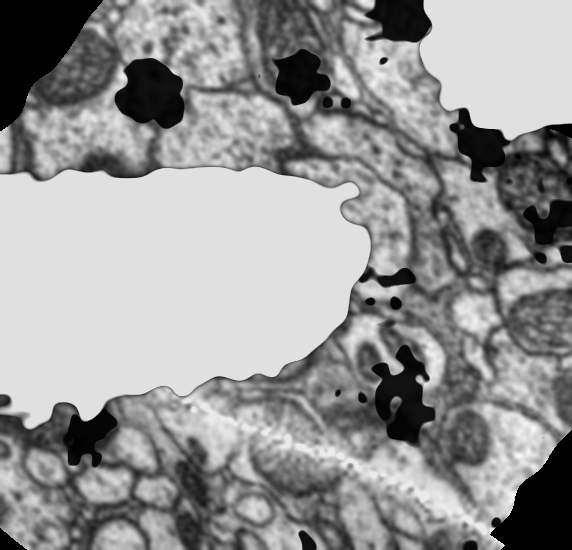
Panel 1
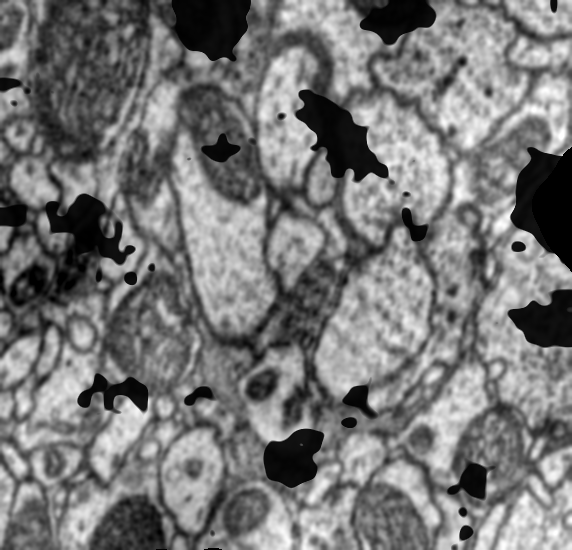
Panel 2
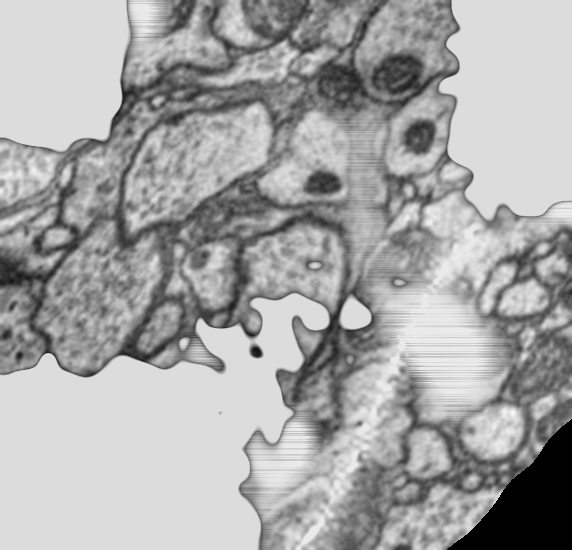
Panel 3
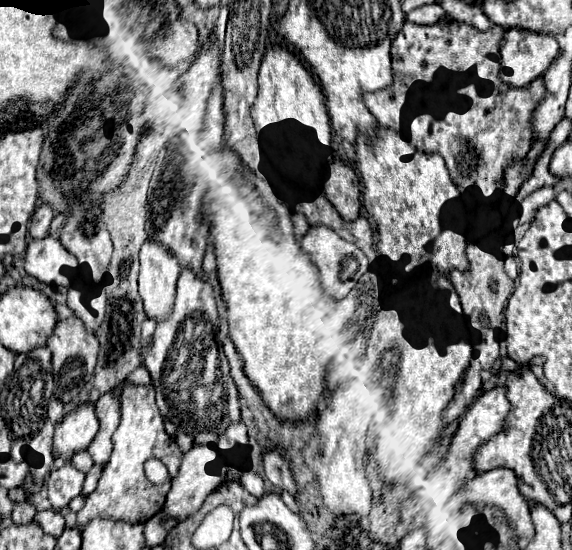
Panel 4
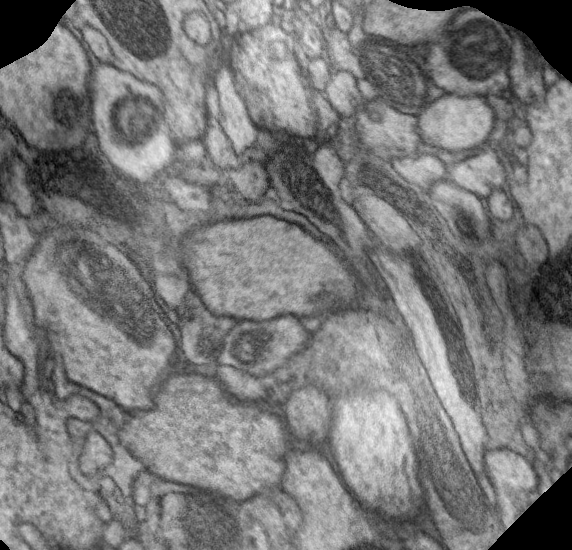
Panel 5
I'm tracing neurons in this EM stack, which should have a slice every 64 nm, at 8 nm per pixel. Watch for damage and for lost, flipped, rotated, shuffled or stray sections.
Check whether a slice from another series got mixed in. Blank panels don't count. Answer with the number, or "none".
none

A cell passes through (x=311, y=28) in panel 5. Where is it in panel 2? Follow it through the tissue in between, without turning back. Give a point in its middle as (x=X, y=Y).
(x=3, y=405)

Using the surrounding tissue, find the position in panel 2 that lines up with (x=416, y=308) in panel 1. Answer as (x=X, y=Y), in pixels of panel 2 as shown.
(x=335, y=400)

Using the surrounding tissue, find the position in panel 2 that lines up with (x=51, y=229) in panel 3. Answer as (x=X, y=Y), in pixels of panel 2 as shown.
(x=480, y=212)

